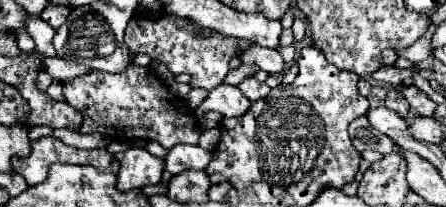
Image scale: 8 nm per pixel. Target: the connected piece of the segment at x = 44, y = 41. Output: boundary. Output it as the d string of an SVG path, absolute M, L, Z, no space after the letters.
M28 16L26 18L26 32L28 36L34 40L36 50L44 56L52 56L52 36L54 36L54 28L44 24L44 20Z

